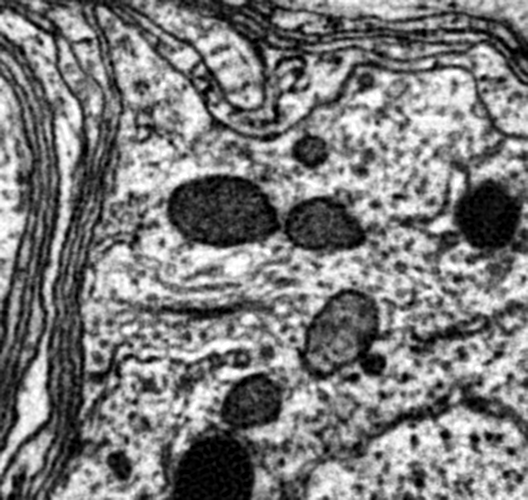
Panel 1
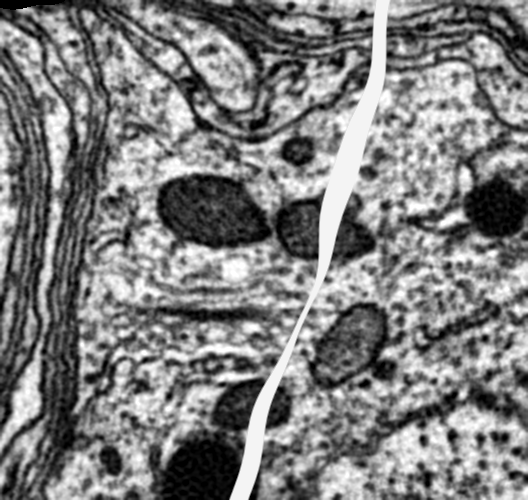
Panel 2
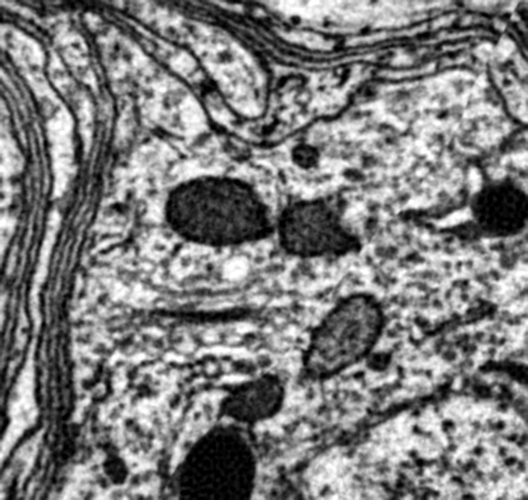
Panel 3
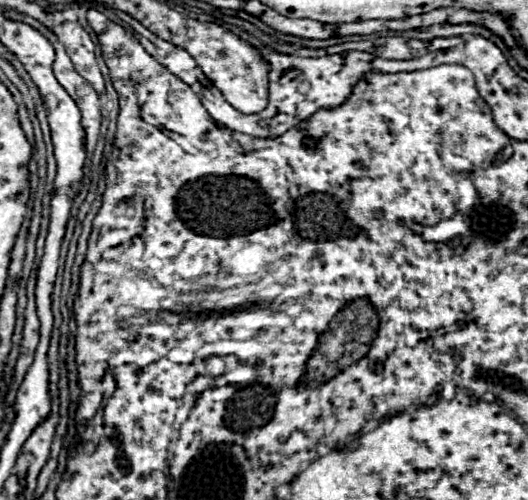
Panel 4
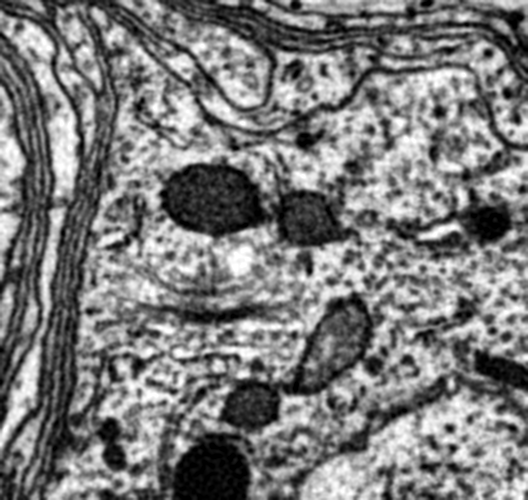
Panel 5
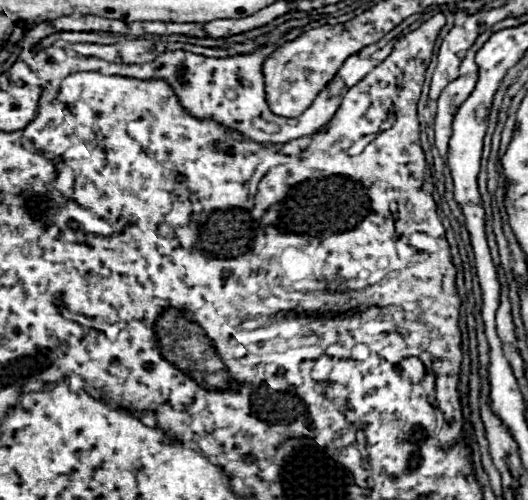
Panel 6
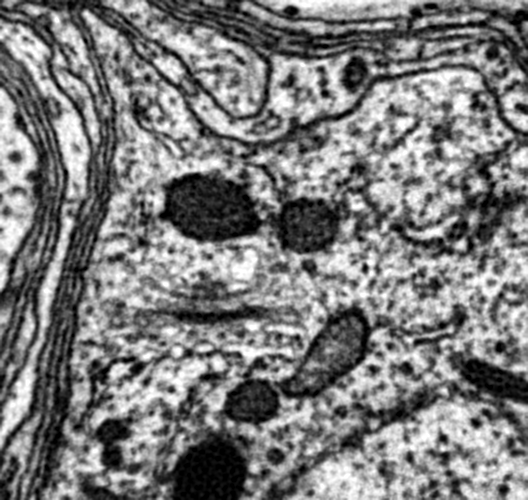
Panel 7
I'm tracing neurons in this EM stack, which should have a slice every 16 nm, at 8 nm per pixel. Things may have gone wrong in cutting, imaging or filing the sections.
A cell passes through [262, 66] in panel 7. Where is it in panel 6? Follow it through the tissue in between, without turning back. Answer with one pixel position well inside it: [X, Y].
[295, 74]

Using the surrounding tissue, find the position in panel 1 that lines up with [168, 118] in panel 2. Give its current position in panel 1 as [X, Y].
[182, 119]

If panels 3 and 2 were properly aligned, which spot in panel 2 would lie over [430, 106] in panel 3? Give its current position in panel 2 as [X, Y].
[430, 98]

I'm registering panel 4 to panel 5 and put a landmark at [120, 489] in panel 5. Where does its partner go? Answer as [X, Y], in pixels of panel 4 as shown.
[127, 495]

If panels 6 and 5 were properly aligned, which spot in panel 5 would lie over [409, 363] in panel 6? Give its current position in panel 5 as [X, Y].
[126, 360]

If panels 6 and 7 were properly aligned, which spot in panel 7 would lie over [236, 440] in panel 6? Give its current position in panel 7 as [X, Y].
[289, 440]

